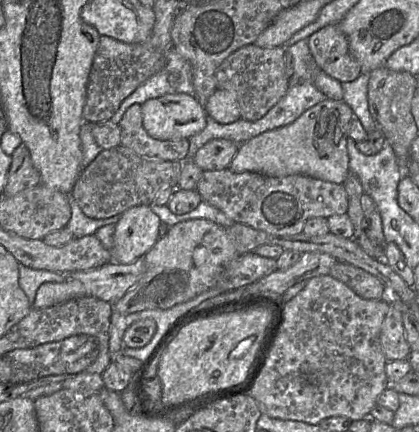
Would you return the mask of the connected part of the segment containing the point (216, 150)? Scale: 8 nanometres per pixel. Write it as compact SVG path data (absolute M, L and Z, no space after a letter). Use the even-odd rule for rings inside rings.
M218 138L208 141L193 156L193 162L203 171L229 168L239 149L239 144L232 140Z

